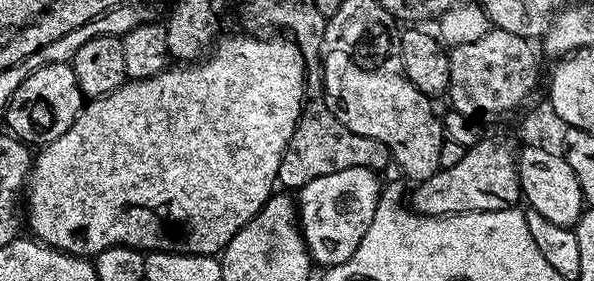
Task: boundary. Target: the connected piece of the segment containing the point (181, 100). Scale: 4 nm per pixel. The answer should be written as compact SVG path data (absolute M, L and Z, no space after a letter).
M285 34L241 35L243 36L222 35L208 55L196 62L170 66L151 78L126 79L111 94L90 99L82 107L75 122L71 122L71 130L67 130L67 134L59 134L55 142L44 145L38 151L41 153L33 156L27 191L23 196L24 207L25 204L29 207L27 228L33 231L30 233L49 248L82 258L95 258L103 250L120 247L136 248L146 254L169 251L169 254L186 256L217 256L221 253L227 242L231 242L238 230L251 222L251 218L255 218L257 211L274 195L279 162L291 142L291 134L295 134L295 126L307 99L305 56L301 53L302 45L298 41Z

